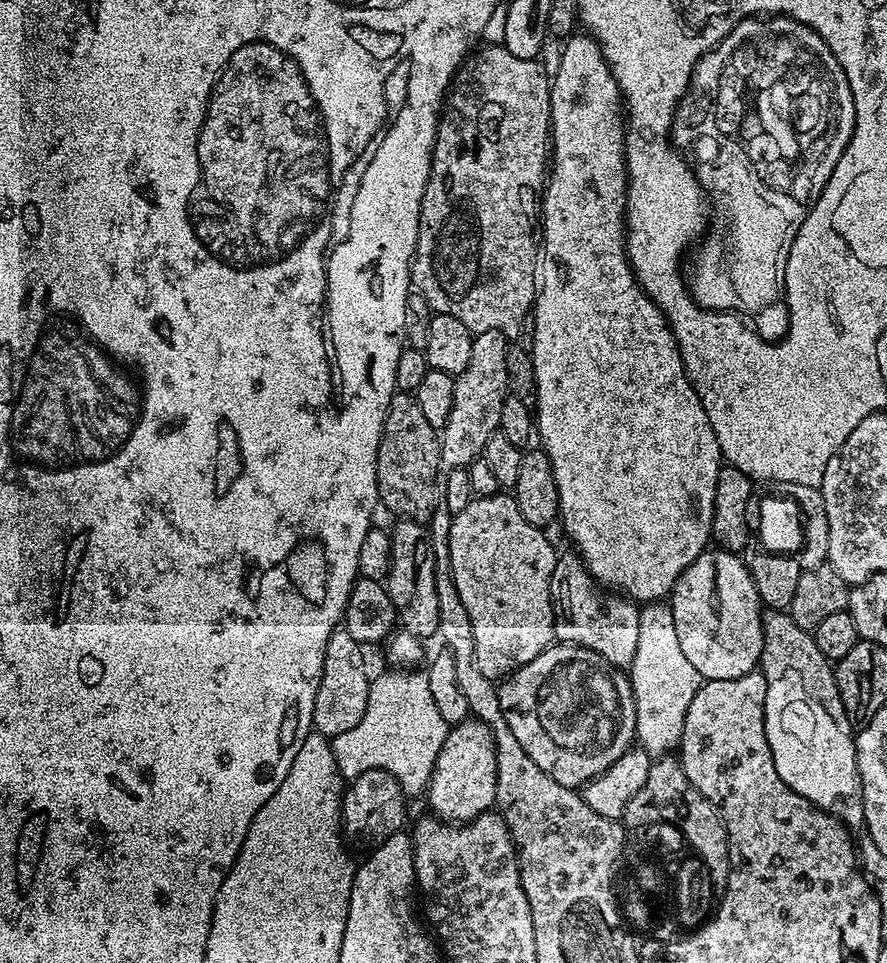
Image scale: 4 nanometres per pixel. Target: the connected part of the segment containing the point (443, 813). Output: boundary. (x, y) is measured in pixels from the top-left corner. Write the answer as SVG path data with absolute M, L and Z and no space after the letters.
M469 718L449 727L446 742L436 759L432 777L428 780L426 797L431 815L450 824L466 824L483 812L493 811L496 802L498 758L494 738L481 720Z

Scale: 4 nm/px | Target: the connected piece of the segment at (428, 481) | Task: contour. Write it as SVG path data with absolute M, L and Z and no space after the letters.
M397 391L392 397L382 426L382 438L378 446L376 481L379 503L393 512L393 517L413 520L427 525L438 507L438 462L440 461L440 433L430 426L418 410L415 395Z

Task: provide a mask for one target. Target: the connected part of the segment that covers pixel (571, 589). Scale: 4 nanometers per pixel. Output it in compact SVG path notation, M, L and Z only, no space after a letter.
M561 551L556 558L554 574L550 578L550 594L554 610L556 640L573 644L602 654L606 662L618 669L631 669L634 654L638 650L638 622L640 608L627 596L602 588L586 570L575 551Z

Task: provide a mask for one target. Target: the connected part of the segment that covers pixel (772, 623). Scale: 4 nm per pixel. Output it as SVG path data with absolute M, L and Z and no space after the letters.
M769 611L764 616L764 645L758 668L766 678L764 733L778 778L794 794L836 817L845 828L863 829L854 722L842 706L833 665L818 650L815 635L802 630L787 611Z

